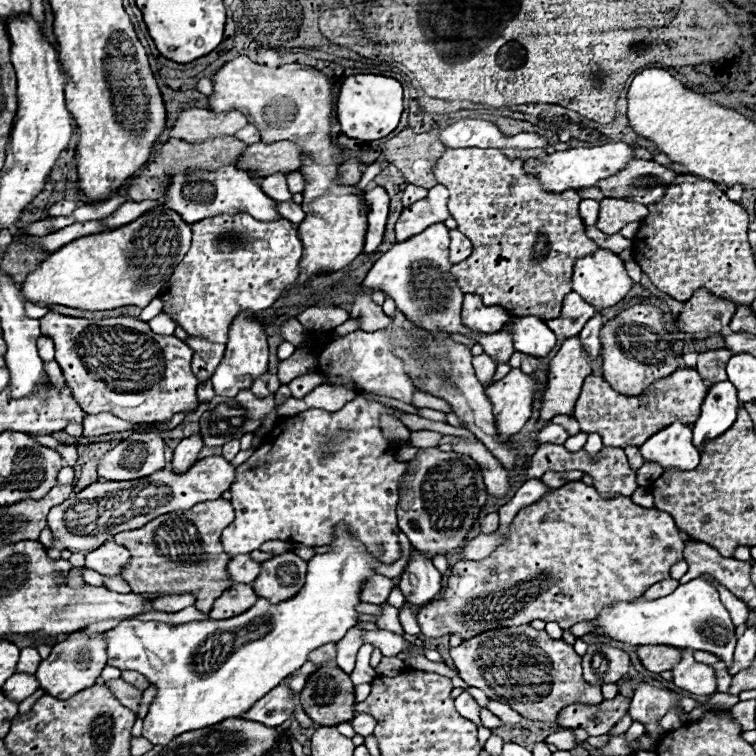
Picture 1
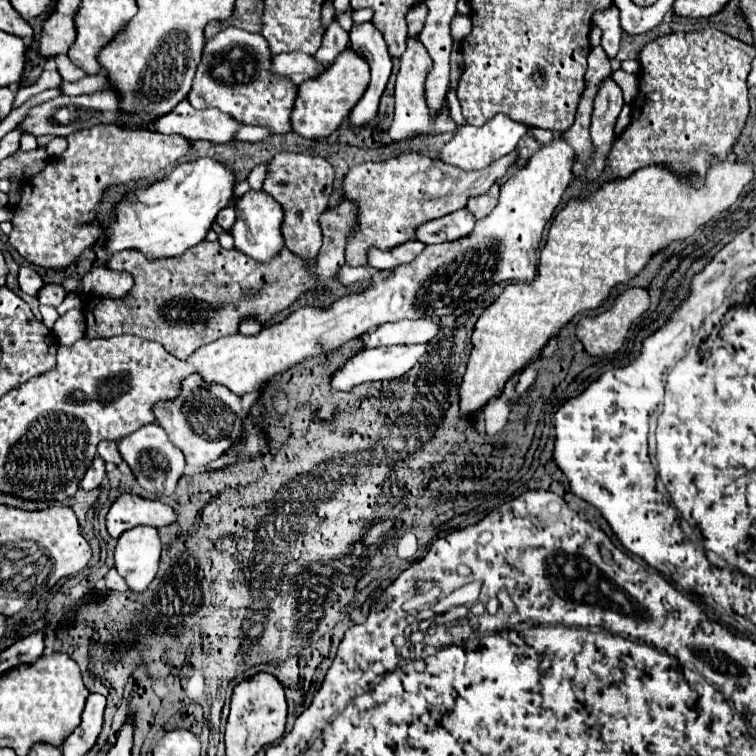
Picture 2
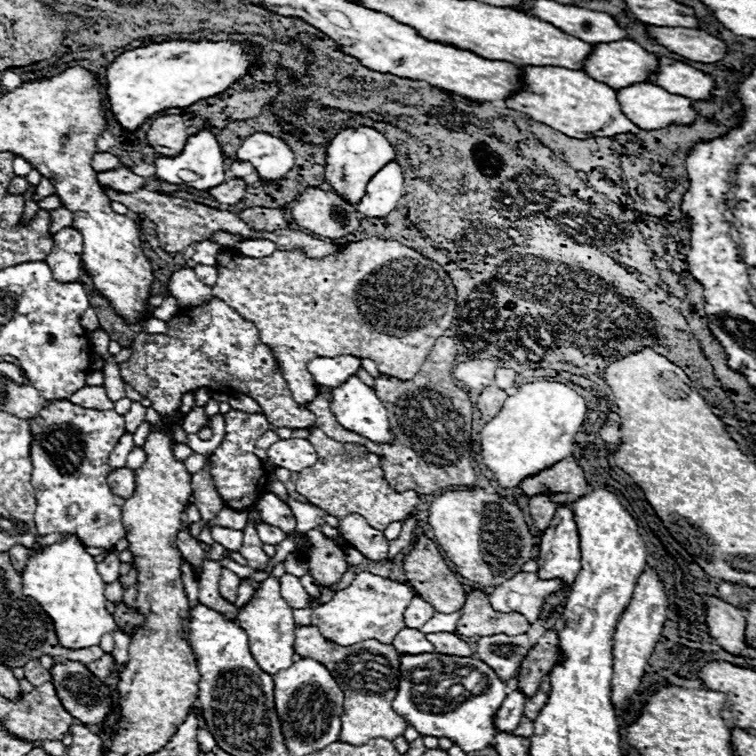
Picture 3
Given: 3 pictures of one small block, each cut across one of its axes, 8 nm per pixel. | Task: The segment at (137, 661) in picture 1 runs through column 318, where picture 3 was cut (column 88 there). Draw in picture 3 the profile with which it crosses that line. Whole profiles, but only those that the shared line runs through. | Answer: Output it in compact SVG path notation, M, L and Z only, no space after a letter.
M68 534L60 542L44 546L42 552L28 552L28 562L22 572L22 592L32 596L54 620L60 644L66 648L98 646L102 634L116 628L114 618L106 612L104 586L106 584L96 572L94 558L84 550L76 534Z

